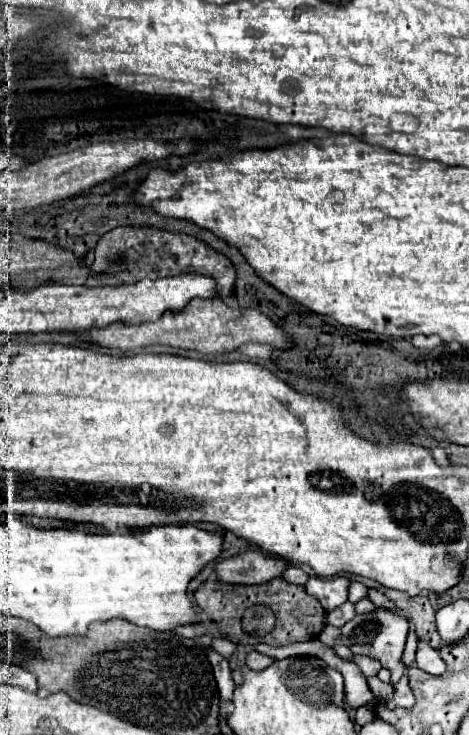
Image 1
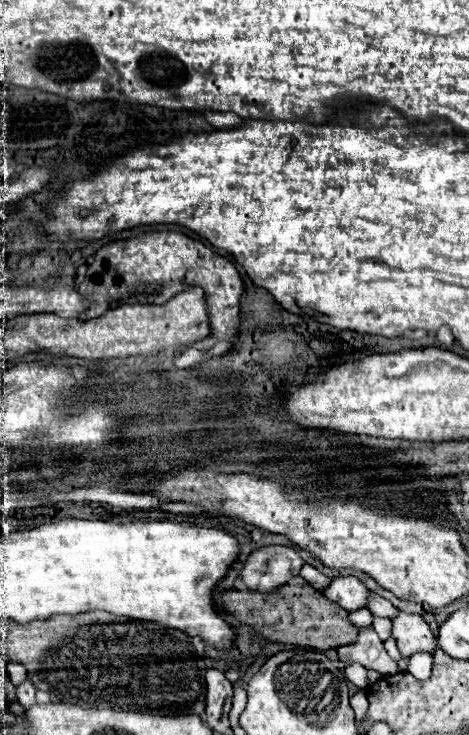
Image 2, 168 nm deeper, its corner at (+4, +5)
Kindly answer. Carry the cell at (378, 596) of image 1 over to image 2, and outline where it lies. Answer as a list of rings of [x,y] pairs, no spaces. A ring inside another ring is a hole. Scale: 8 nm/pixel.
[[[399,612],[399,616],[393,620],[393,636],[397,640],[401,658],[409,660],[417,652],[433,654],[437,650],[435,634],[427,630],[427,624],[417,614],[405,614]]]

